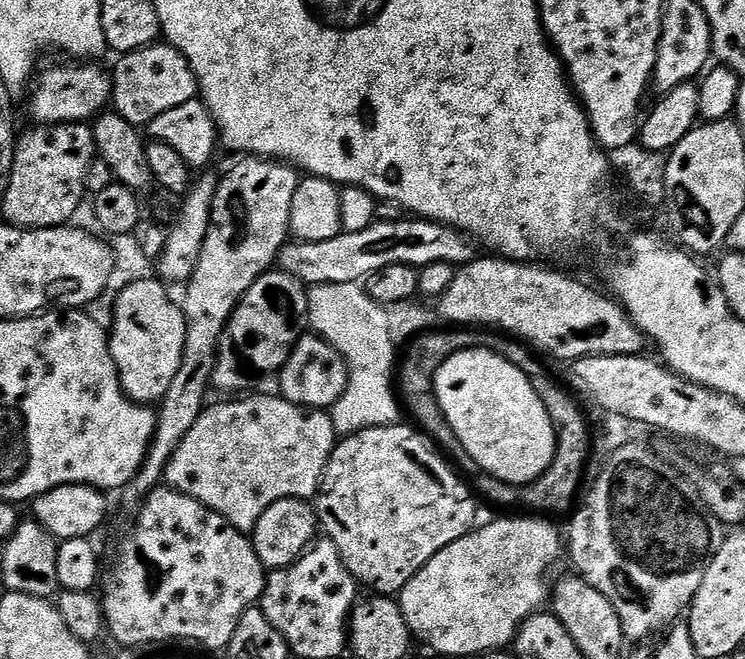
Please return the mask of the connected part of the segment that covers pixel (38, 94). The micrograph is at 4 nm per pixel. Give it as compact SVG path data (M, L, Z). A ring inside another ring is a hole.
M92 62L68 63L72 64L56 64L35 77L30 97L32 96L32 116L36 119L33 121L37 125L88 122L109 107L112 99L112 81L109 73L95 68L97 65Z

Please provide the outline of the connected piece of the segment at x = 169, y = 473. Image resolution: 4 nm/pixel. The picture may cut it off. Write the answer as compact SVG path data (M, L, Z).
M279 395L232 398L229 404L205 407L194 422L190 434L182 438L182 446L174 450L174 458L164 471L163 483L176 492L186 494L214 510L230 526L250 534L256 529L258 518L279 500L311 501L319 493L324 468L338 443L338 433L327 411L291 404Z

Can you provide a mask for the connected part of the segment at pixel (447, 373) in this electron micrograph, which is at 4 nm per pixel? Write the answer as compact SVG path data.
M482 347L455 352L435 373L442 414L481 472L502 482L529 484L549 468L556 453L556 431L529 373Z

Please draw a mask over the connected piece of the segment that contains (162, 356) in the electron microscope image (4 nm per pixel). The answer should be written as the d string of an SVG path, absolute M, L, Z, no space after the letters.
M159 279L156 280L136 280L133 284L126 285L125 288L117 294L116 309L112 312L112 328L110 324L110 339L108 342L110 350L112 351L112 357L114 358L114 366L120 375L120 384L124 387L125 394L127 394L131 400L136 401L136 403L145 406L159 405L166 394L166 390L170 390L170 382L174 382L174 378L178 374L178 366L182 366L182 350L186 346L186 318L184 317L184 309L177 301L176 304L172 301L171 294L159 284L159 282L161 283Z

